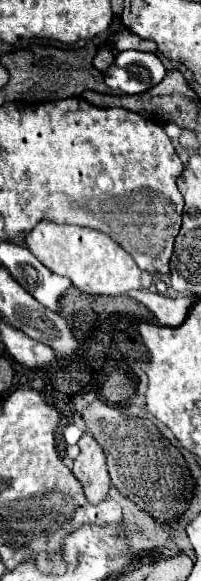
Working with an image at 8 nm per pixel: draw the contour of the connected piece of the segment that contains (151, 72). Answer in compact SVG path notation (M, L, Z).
M123 50L105 72L105 84L123 94L139 94L165 78L165 66L157 54Z

